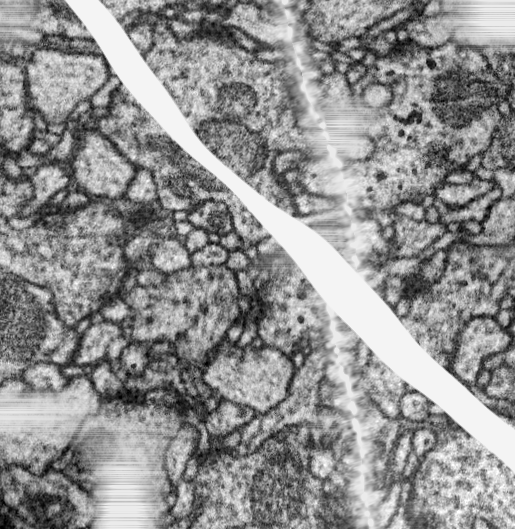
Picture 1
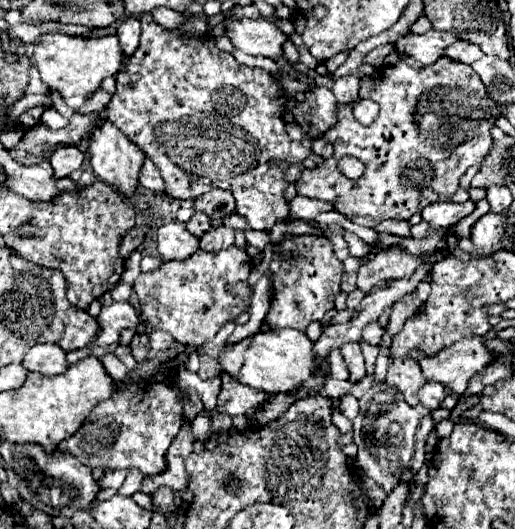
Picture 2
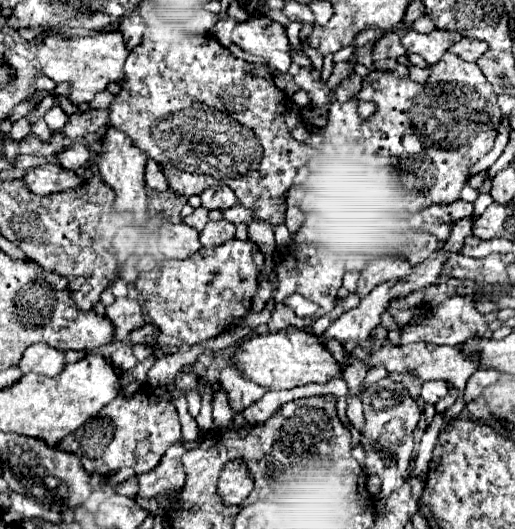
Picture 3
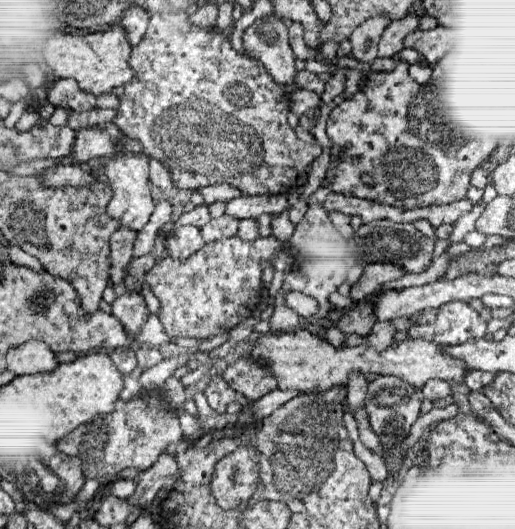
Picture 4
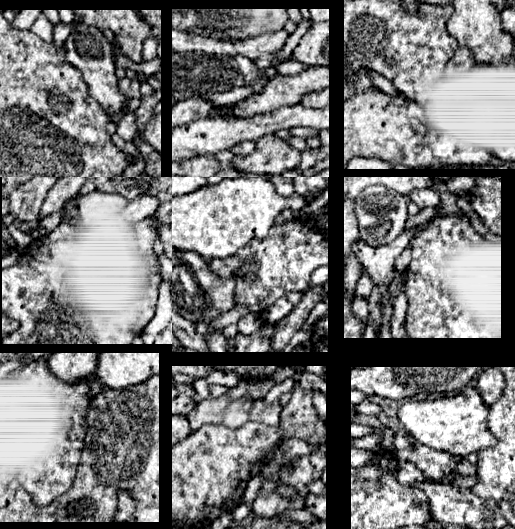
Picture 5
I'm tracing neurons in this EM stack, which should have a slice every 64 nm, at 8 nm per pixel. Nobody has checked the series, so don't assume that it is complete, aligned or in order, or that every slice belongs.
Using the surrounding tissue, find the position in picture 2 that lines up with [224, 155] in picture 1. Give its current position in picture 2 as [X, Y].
[216, 153]

